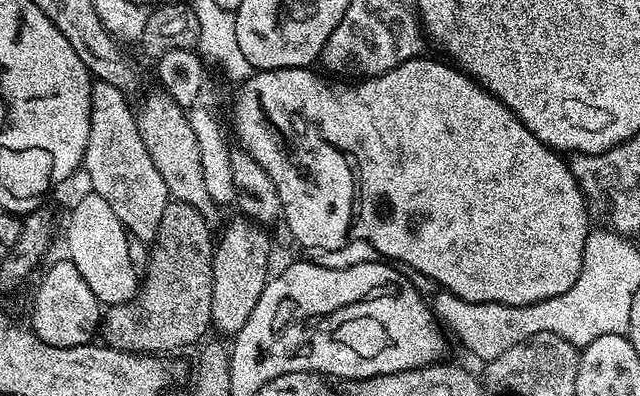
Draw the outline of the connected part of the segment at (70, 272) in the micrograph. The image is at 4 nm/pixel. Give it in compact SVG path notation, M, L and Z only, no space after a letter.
M70 260L55 262L45 270L42 271L43 279L35 290L30 329L38 338L45 340L45 344L53 344L57 348L88 345L101 326L100 301L95 298L89 284Z

